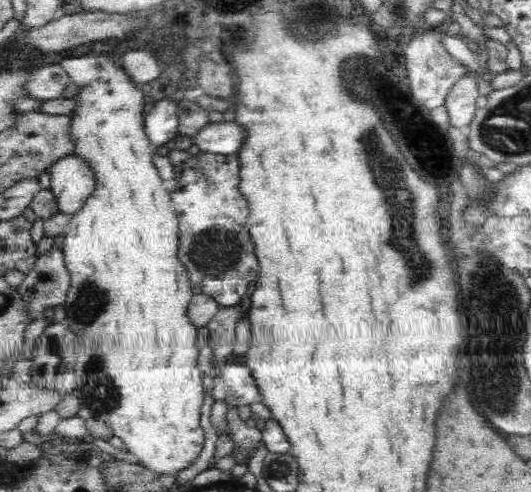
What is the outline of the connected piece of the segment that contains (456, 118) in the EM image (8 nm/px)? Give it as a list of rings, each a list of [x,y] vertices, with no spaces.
[[[470,73],[450,89],[444,105],[448,114],[447,127],[464,132],[471,125],[477,110],[475,101],[479,96],[474,80],[475,73]]]

